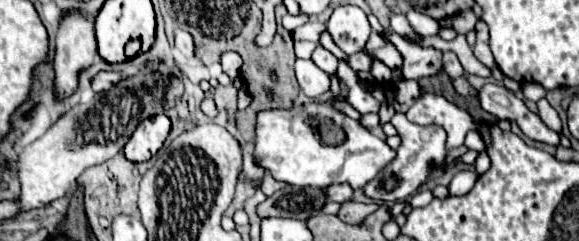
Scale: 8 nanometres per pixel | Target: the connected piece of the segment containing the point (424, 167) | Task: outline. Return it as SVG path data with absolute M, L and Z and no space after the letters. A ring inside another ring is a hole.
M395 112L391 118L391 124L397 128L401 136L401 146L397 148L397 158L383 168L363 190L369 200L393 204L393 202L405 202L409 196L413 196L419 186L427 180L427 176L433 172L431 164L441 164L445 160L447 148L445 148L445 130L441 126L419 126L405 118L403 112Z

